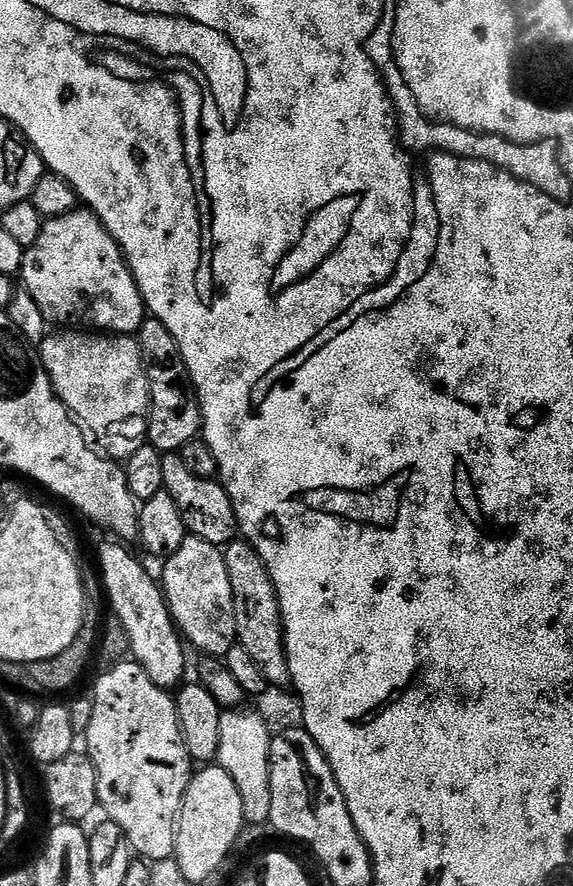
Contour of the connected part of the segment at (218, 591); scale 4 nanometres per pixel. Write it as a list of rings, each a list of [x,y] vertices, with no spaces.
[[[189,535],[184,545],[169,560],[163,561],[164,580],[162,576],[162,591],[165,600],[168,601],[168,610],[172,613],[172,622],[176,625],[181,637],[189,645],[193,644],[198,651],[204,652],[208,658],[223,658],[228,651],[238,643],[236,638],[236,615],[234,614],[234,602],[232,601],[232,587],[226,570],[224,553],[219,547],[202,538]]]

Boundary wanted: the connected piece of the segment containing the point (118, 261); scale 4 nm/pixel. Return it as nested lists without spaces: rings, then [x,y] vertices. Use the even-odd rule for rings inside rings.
[[[91,210],[67,212],[65,216],[45,220],[34,246],[24,249],[23,276],[23,287],[33,296],[34,302],[38,302],[38,310],[42,310],[49,325],[60,324],[56,326],[68,330],[95,330],[100,334],[132,336],[139,333],[145,322],[144,299],[124,260],[124,253]]]

